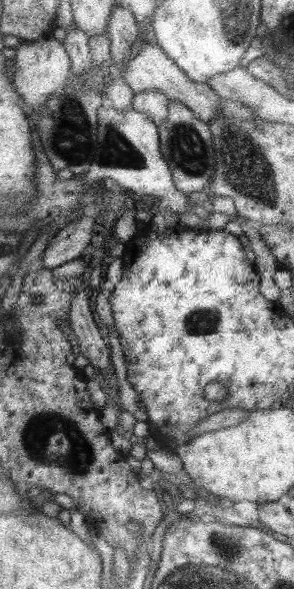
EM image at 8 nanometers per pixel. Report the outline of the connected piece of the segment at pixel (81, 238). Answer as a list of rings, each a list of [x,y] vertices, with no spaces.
[[[82,216],[57,231],[42,254],[43,269],[55,269],[79,259],[90,241],[93,225],[94,218]]]

